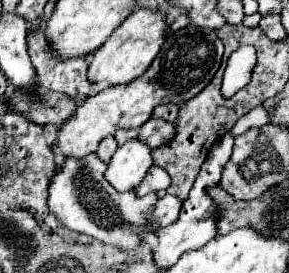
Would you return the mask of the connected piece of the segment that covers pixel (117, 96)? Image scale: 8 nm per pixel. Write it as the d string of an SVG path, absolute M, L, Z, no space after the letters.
M187 25L175 33L169 33L159 55L151 67L131 81L129 85L111 85L103 91L91 95L83 105L77 107L77 113L61 127L59 147L65 157L85 157L91 151L97 151L99 139L115 133L121 127L141 127L151 119L153 109L163 103L185 103L195 97L221 65L223 43L211 29L201 29L197 25Z

